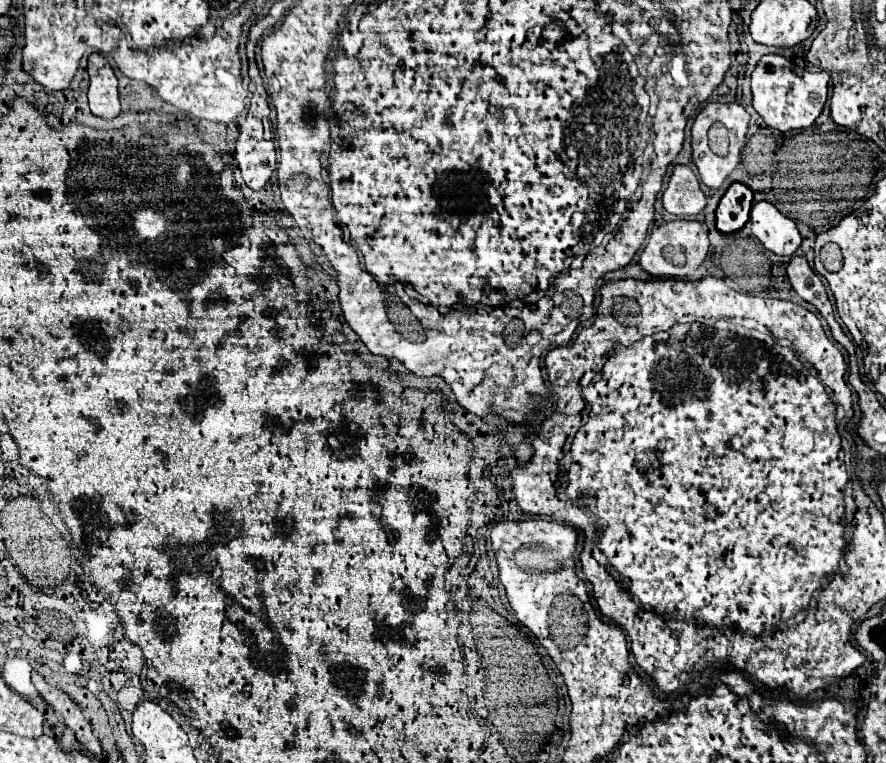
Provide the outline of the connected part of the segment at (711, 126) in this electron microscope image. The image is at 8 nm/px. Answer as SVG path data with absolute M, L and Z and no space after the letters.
M710 102L696 116L692 124L692 162L698 168L700 180L708 188L718 188L724 182L724 178L736 168L747 135L748 120L750 120L748 112L736 102L730 104Z

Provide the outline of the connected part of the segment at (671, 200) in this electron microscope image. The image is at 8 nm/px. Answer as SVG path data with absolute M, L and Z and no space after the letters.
M684 164L674 166L668 186L662 194L662 204L666 212L678 218L690 218L702 212L702 208L706 206L706 198L690 166Z

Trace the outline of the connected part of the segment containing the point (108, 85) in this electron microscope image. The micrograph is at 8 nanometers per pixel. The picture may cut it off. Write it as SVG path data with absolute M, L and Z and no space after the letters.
M94 52L88 58L88 102L92 114L100 118L116 118L120 114L120 100L118 100L118 78L110 66L110 62Z

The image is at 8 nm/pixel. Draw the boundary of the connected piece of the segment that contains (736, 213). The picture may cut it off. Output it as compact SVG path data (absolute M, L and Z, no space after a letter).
M732 182L718 204L716 228L726 234L740 230L748 222L752 200L752 190L746 184Z

